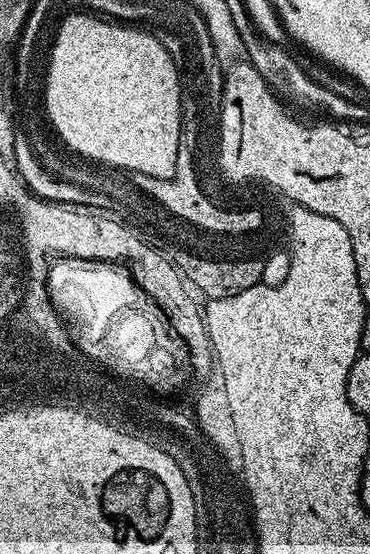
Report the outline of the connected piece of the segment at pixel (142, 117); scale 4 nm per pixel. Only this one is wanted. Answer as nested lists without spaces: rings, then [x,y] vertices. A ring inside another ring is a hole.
[[[72,18],[71,23],[64,26],[64,37],[55,50],[55,67],[51,69],[49,78],[49,118],[55,121],[57,129],[63,130],[65,142],[74,150],[86,152],[95,160],[119,162],[123,166],[134,166],[138,171],[144,169],[149,172],[169,172],[171,151],[175,143],[175,94],[181,89],[181,73],[175,66],[169,51],[158,41],[154,33],[134,30],[131,24],[116,24],[107,20],[104,26],[88,24],[87,18]]]

